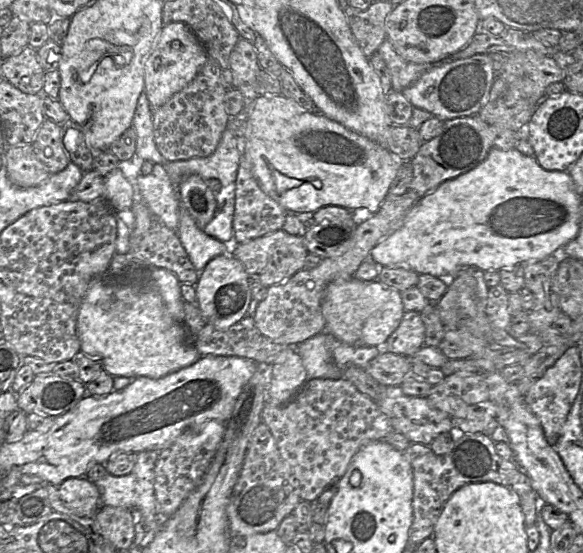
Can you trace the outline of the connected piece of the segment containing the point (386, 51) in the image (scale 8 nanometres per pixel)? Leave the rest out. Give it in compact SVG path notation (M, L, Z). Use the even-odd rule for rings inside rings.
M386 38L377 50L390 72L393 91L402 92L414 84L433 65L413 63L403 59Z

